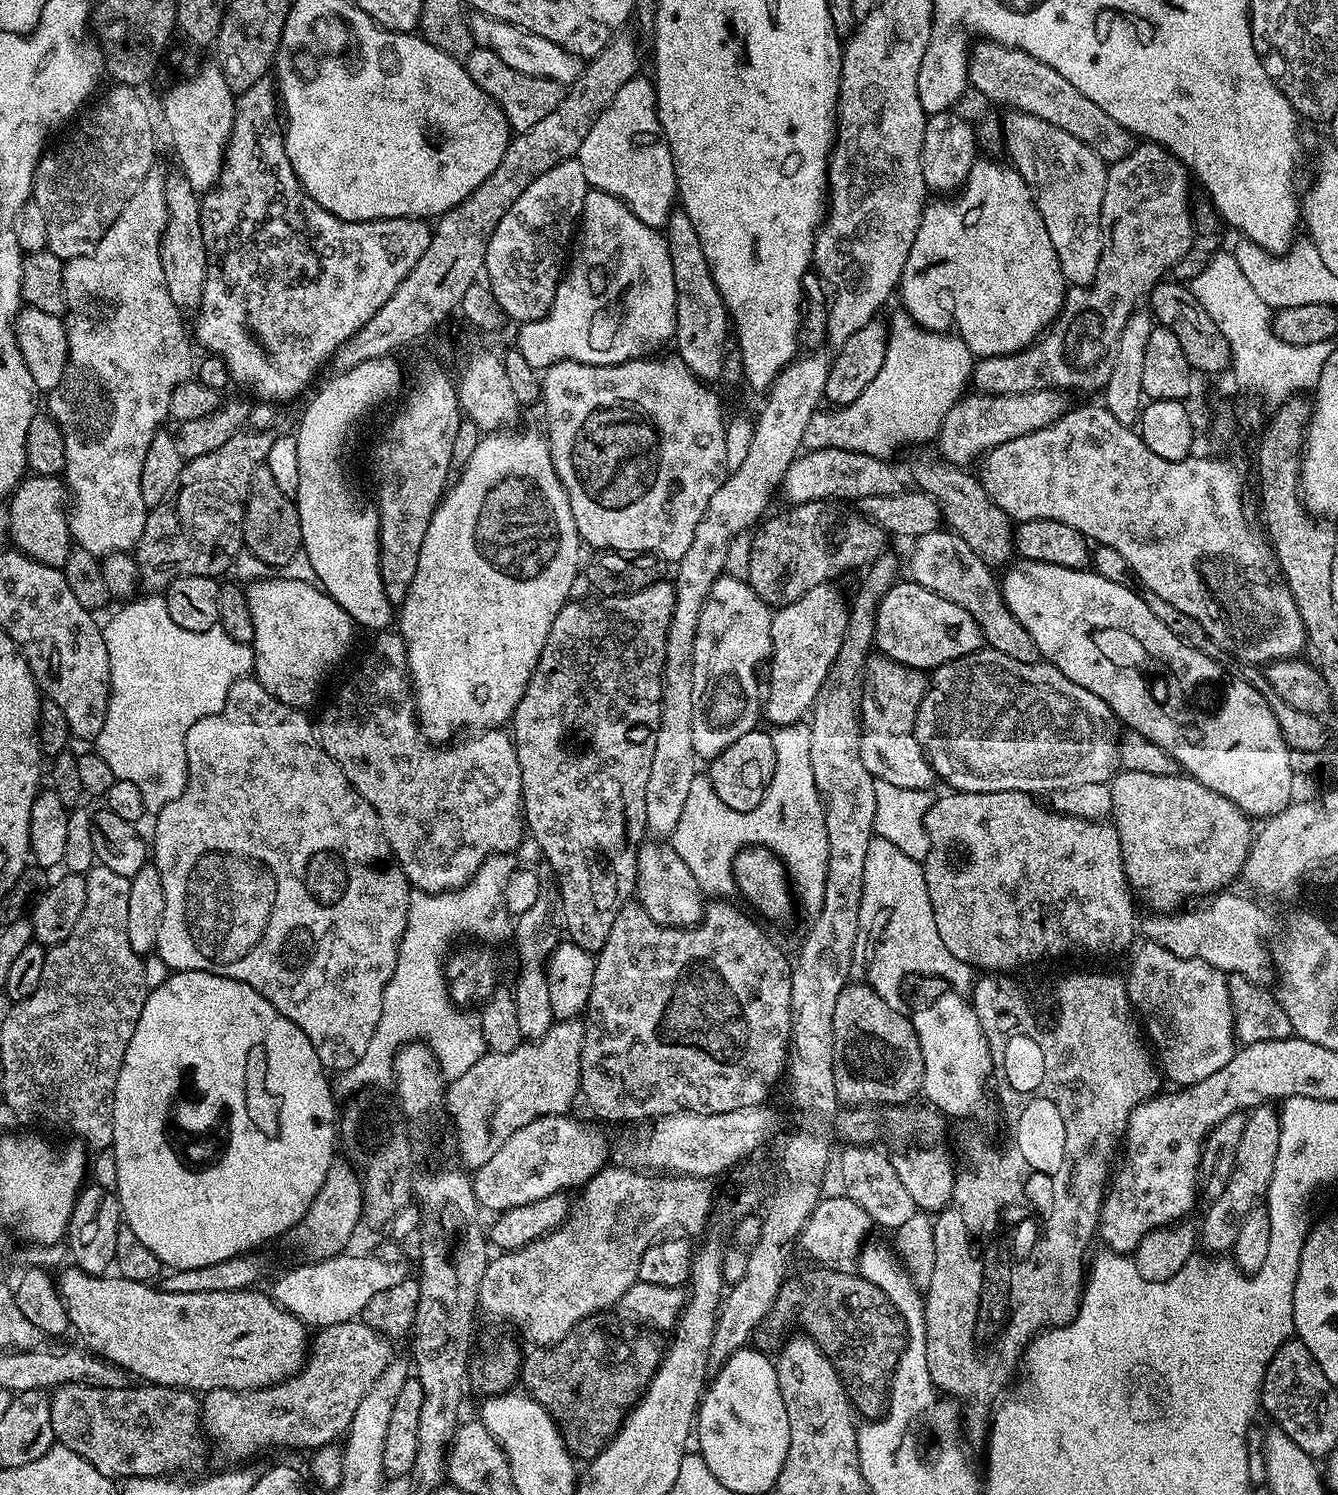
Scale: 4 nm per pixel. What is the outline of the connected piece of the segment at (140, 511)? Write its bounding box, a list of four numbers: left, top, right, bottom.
[46,166,194,558]

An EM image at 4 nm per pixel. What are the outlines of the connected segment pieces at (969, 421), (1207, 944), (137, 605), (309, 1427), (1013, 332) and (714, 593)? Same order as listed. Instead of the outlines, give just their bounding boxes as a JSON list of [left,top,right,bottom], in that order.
[[936,389,1068,466],[1142,890,1270,982],[94,595,254,814],[202,1318,394,1462],[898,158,1066,358],[692,574,773,762]]

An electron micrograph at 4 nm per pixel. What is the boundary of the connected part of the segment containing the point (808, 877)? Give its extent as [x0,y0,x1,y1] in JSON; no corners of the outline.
[670,722,828,910]

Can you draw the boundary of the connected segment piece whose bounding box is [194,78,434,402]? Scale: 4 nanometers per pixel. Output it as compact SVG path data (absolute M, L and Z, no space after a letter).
M265 78L254 82L250 90L236 96L236 113L234 126L224 149L224 164L220 167L220 177L214 187L203 193L200 200L200 225L202 238L206 242L207 278L204 283L203 296L196 315L196 336L194 338L206 348L205 351L223 358L226 362L229 377L244 386L254 388L263 399L290 400L304 391L318 372L319 366L325 366L335 356L337 349L345 344L354 333L362 328L378 312L398 290L398 286L414 270L418 258L426 254L426 246L432 241L433 225L427 219L418 216L406 218L386 218L385 220L343 220L330 210L318 206L314 198L300 185L300 179L294 174L294 166L290 166L290 158L284 145L282 116L278 111L278 88L271 79Z

